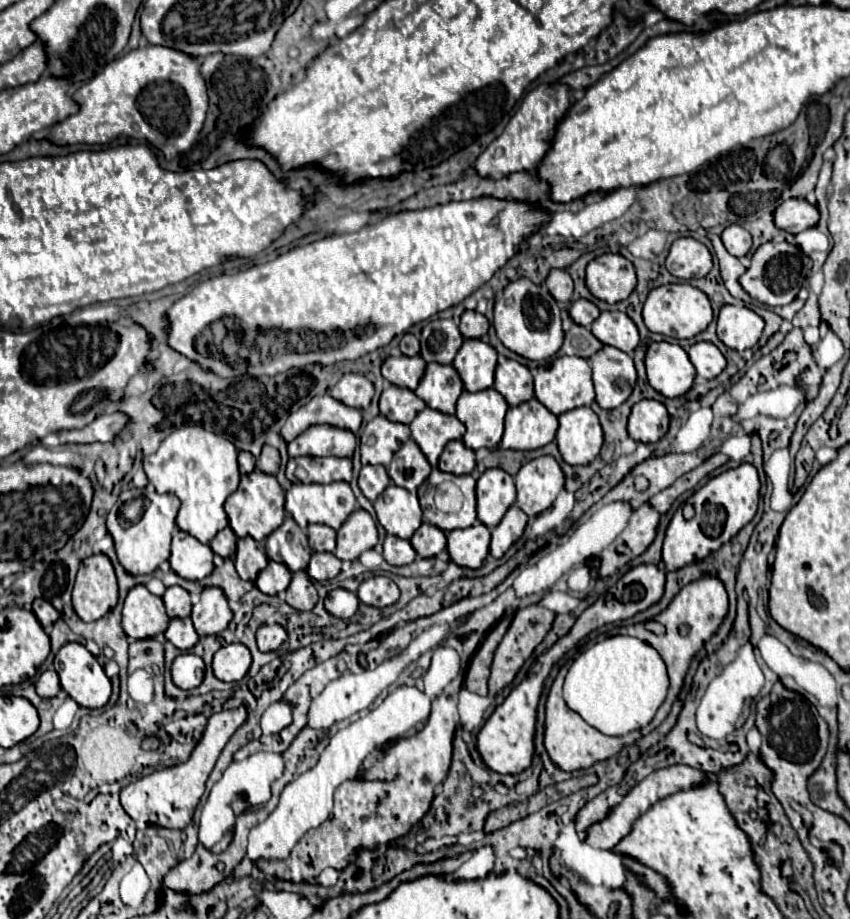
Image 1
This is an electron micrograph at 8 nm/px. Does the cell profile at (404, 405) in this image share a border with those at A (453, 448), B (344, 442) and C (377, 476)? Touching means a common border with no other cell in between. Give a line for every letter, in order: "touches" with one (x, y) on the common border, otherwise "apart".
A: apart
B: apart
C: apart

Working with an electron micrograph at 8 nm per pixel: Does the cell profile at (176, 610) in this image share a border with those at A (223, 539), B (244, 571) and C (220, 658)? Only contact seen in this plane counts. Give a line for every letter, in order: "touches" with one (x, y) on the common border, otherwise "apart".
A: apart
B: apart
C: apart

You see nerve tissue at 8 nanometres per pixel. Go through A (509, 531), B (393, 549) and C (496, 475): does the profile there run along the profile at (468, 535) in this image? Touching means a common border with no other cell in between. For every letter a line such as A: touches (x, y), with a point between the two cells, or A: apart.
A: touches (489, 541)
B: apart
C: touches (484, 524)

